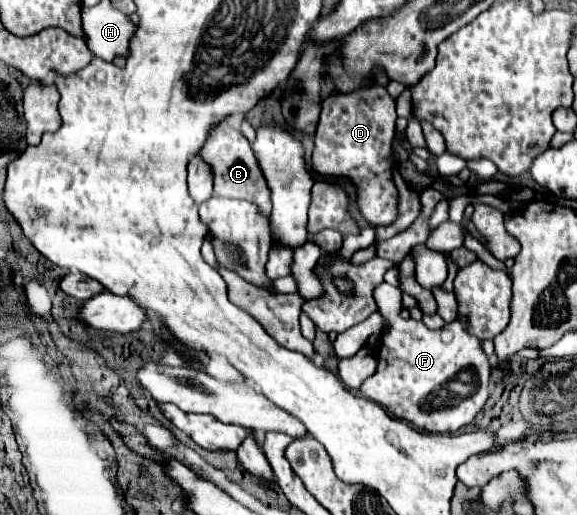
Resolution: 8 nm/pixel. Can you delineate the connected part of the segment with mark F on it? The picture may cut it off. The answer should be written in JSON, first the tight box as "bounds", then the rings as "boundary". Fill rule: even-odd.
{"bounds":[359,283,491,433],"boundary":[[[381,283],[373,289],[373,299],[379,307],[379,311],[385,315],[389,329],[381,337],[381,345],[375,349],[379,369],[375,375],[371,375],[359,389],[361,395],[367,399],[379,403],[391,417],[407,421],[415,425],[419,431],[427,433],[455,433],[461,427],[469,425],[475,415],[481,411],[485,401],[491,393],[491,365],[487,355],[483,353],[481,341],[467,331],[467,317],[457,317],[451,323],[445,323],[445,327],[431,331],[421,321],[415,319],[401,319],[401,289],[393,287],[389,283]]]}

